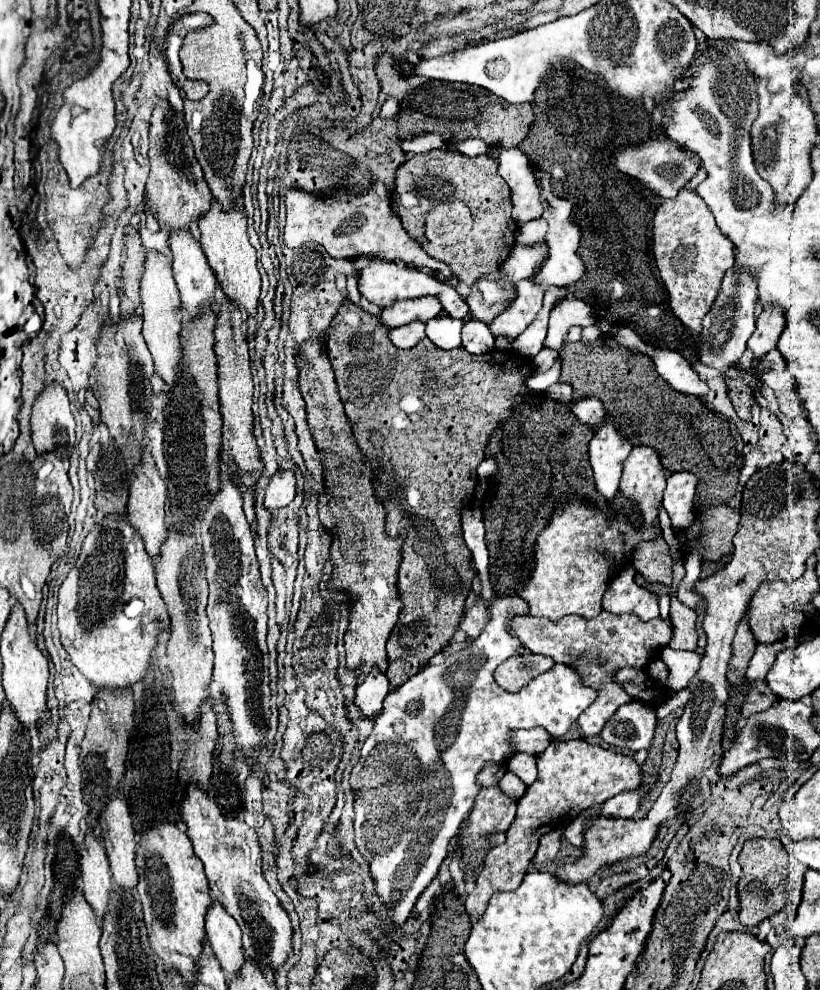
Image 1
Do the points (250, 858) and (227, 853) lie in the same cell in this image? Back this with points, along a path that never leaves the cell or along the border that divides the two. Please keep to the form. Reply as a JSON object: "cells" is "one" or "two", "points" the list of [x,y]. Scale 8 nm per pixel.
{"cells":"one","points":[[238,855]]}

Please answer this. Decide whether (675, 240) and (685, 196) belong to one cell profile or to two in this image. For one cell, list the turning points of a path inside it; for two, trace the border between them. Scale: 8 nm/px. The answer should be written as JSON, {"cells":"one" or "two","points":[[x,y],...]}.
{"cells":"one","points":[[670,216]]}

